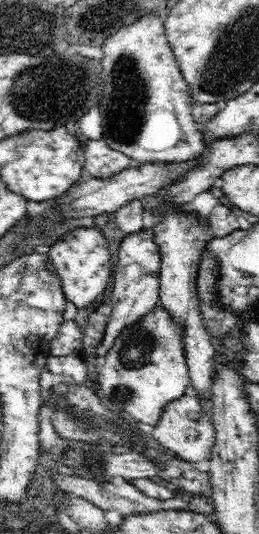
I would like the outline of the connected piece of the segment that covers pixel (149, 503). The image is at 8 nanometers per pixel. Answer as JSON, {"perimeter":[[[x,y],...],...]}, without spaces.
{"perimeter":[[[64,464],[60,469],[58,469],[58,473],[53,475],[52,479],[57,487],[59,487],[60,491],[66,492],[67,494],[72,493],[72,495],[75,495],[76,497],[88,500],[104,511],[108,511],[108,509],[116,509],[116,511],[119,511],[123,516],[132,514],[149,514],[150,512],[164,511],[167,509],[187,509],[187,504],[189,502],[176,500],[176,498],[173,497],[166,500],[152,498],[144,495],[142,491],[138,490],[138,488],[130,482],[116,486],[108,481],[104,481],[103,479],[86,479],[86,477],[80,477],[79,474],[74,474],[74,471],[69,467],[64,467]]]}

